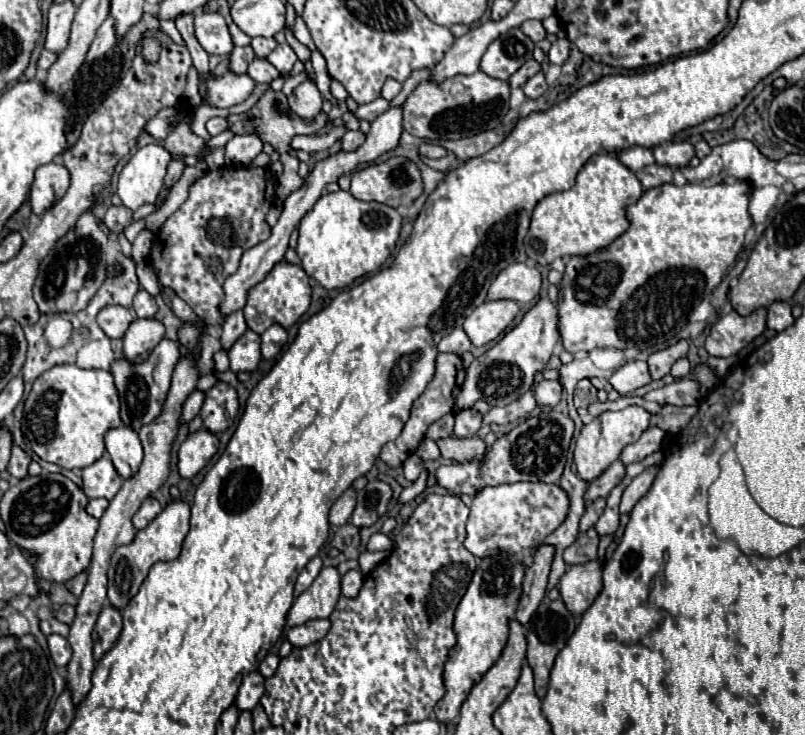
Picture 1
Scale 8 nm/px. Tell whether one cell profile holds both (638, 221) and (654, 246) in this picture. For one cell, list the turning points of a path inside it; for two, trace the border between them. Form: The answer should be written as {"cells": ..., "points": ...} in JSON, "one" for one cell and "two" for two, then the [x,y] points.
{"cells":"one","points":[[652,226]]}

